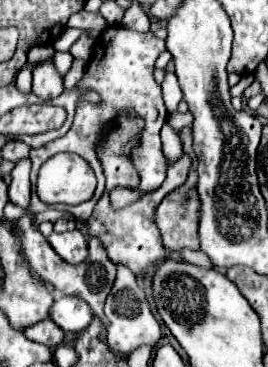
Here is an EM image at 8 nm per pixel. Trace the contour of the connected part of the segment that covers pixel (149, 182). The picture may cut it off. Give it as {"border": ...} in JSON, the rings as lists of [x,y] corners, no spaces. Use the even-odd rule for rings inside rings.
{"border":[[[109,27],[105,29],[105,33],[97,39],[95,45],[95,53],[85,69],[83,79],[79,81],[79,87],[89,87],[95,89],[101,95],[101,103],[99,105],[91,105],[91,103],[79,103],[79,109],[75,113],[75,121],[71,125],[71,129],[67,131],[67,135],[47,143],[45,147],[39,149],[31,149],[31,187],[35,187],[37,183],[37,173],[39,167],[53,157],[55,153],[75,153],[79,157],[83,157],[91,169],[97,175],[97,189],[95,195],[79,205],[55,205],[53,209],[59,211],[69,211],[75,219],[89,219],[95,203],[99,201],[103,189],[105,189],[105,177],[101,171],[101,165],[95,157],[95,145],[99,141],[99,135],[109,127],[111,119],[119,113],[119,111],[135,111],[137,115],[141,115],[145,119],[145,127],[141,131],[141,145],[135,149],[135,157],[133,159],[141,159],[141,185],[143,185],[143,193],[151,193],[155,189],[161,187],[161,183],[165,181],[165,171],[167,171],[167,163],[165,163],[165,155],[161,151],[161,141],[159,141],[159,131],[163,127],[163,123],[167,121],[167,109],[163,105],[163,97],[161,97],[161,85],[155,83],[151,71],[155,65],[155,59],[159,57],[159,53],[165,49],[165,41],[153,37],[153,33],[137,33],[125,27]]]}

